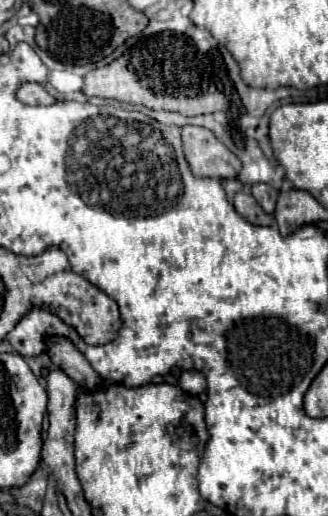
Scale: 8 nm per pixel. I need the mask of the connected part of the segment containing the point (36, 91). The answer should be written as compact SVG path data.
M24 83L18 89L16 97L26 105L52 105L52 103L56 103L56 99L46 91L46 87L42 87L38 83Z

